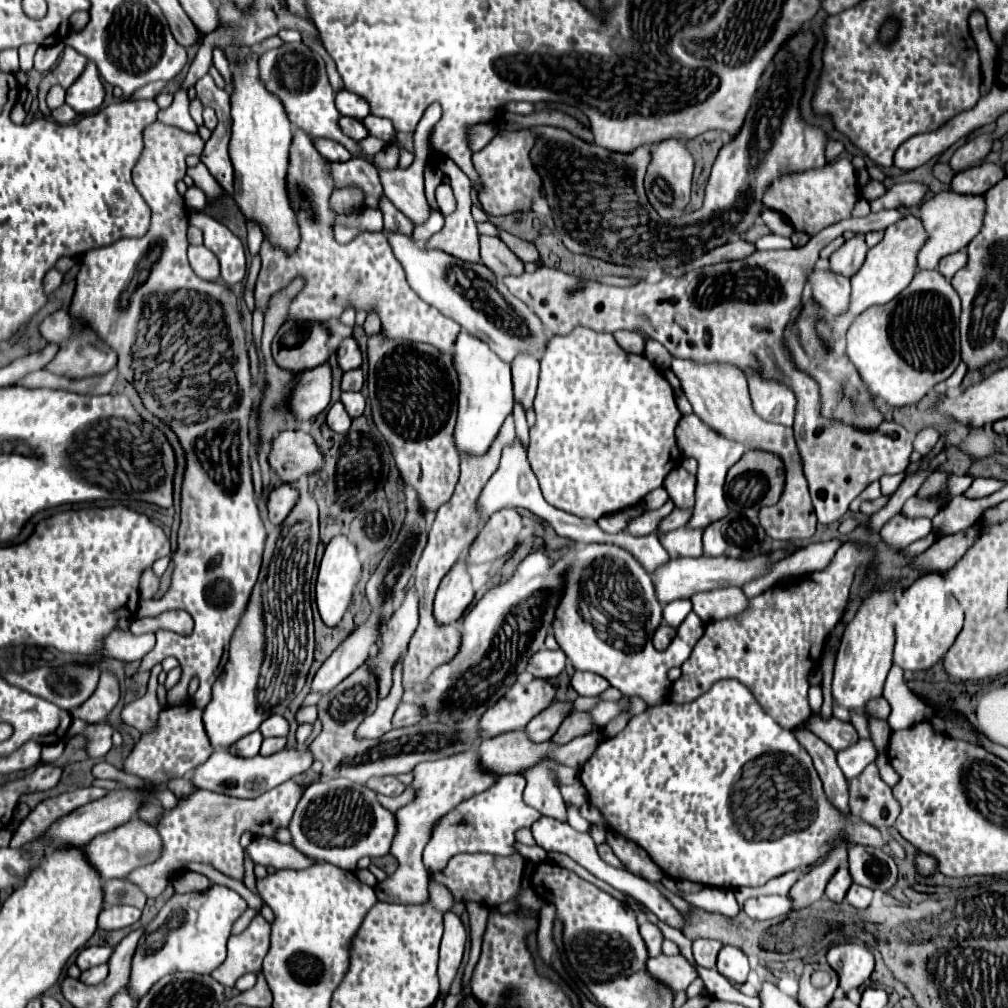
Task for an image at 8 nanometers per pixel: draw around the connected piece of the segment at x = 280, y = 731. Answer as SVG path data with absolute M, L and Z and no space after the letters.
M282 715L270 717L270 721L264 721L264 723L262 723L262 729L260 729L260 733L262 733L264 737L286 737L288 731L290 731L288 721L286 721Z

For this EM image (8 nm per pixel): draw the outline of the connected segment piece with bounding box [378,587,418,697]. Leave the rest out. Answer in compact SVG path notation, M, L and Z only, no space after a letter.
M416 587L406 591L406 597L392 615L386 625L386 633L382 637L382 657L378 657L378 665L382 665L380 677L380 697L386 697L392 687L392 665L406 653L406 645L418 627L418 593Z

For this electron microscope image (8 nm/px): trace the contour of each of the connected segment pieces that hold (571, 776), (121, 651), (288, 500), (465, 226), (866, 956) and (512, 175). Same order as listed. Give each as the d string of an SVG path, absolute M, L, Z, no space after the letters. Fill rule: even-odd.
M542 759L536 765L530 765L520 771L526 779L524 801L530 803L546 817L566 821L566 805L560 795L560 785L576 783L578 769L562 765L554 759Z
M116 629L110 633L110 641L106 641L106 649L116 655L116 659L140 661L148 651L152 651L156 643L154 633L134 635L130 629Z
M282 483L280 487L276 487L268 497L270 521L280 525L288 517L288 513L294 509L296 503L298 503L298 489L296 487L292 487L290 483Z
M454 161L438 167L450 177L450 187L456 197L456 211L444 217L444 229L436 233L428 245L434 245L434 249L442 249L462 261L480 261L478 231L470 215L470 179Z
M834 945L828 951L828 963L840 977L840 987L848 993L870 979L874 971L874 955L864 945Z
M528 129L522 131L500 131L484 149L474 153L472 161L478 169L484 189L478 193L478 201L488 215L510 215L510 213L526 213L530 211L530 203L536 195L540 195L542 181L538 173L534 173L532 161L528 157L530 145L534 145L534 133Z

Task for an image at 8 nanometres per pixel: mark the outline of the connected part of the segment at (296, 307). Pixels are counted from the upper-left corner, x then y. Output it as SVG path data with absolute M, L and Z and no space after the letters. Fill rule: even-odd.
M296 129L290 145L286 193L300 227L300 245L294 251L286 251L278 245L272 245L268 239L262 241L262 269L254 291L256 307L266 311L270 295L278 289L284 289L296 275L302 275L306 279L306 287L292 303L288 317L328 321L332 317L340 317L346 305L366 311L376 307L382 319L382 329L388 337L408 337L412 341L430 343L442 351L450 351L450 345L454 345L460 333L460 325L422 301L410 289L404 277L404 269L390 253L390 245L382 233L362 231L344 245L334 239L336 211L330 207L332 191L334 179L330 173L330 161L318 153L310 133Z

